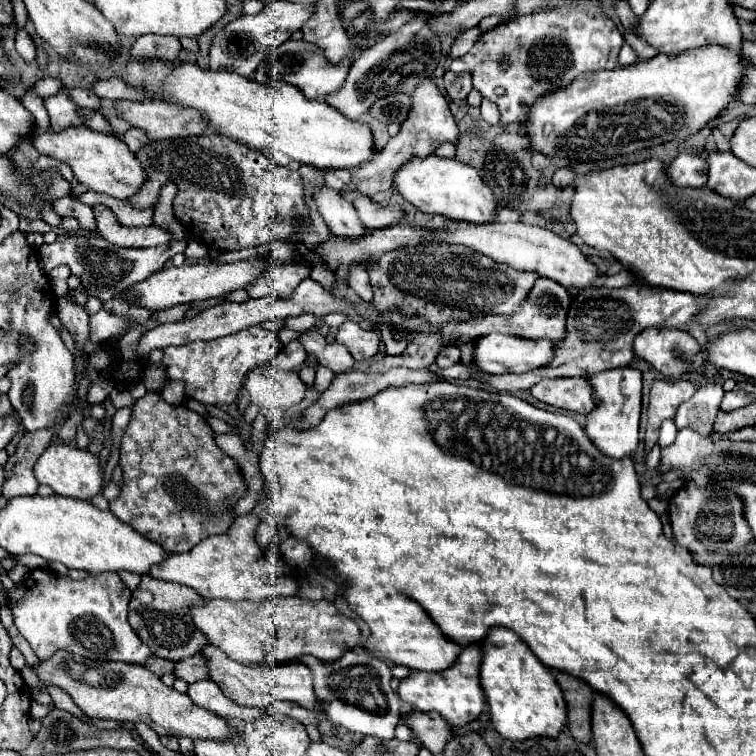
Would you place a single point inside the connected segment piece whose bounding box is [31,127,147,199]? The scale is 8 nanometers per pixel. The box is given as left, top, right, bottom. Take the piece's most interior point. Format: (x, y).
(105, 164)

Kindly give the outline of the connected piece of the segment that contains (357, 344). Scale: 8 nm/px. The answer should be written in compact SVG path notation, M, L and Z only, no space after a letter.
M345 321L337 331L337 343L345 345L357 361L369 361L379 353L379 333L361 329L355 321Z

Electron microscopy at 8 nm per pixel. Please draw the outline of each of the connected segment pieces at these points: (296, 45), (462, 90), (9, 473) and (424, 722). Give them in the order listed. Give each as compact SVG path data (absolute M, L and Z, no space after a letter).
M289 39L287 43L283 43L281 47L277 47L271 57L267 57L265 65L263 65L263 63L259 65L259 69L255 71L253 79L255 79L257 83L287 81L287 83L291 83L291 85L297 85L297 87L305 93L307 99L321 99L321 97L327 97L329 93L337 91L337 89L343 85L349 67L351 67L351 61L349 61L349 59L345 59L345 61L341 61L337 67L333 67L333 65L329 65L329 63L325 61L323 51L321 51L317 45L309 45L309 43L303 41L303 39L299 39L299 41Z
M447 71L445 77L443 77L443 81L445 81L445 89L447 89L449 97L455 103L465 103L467 93L471 91L471 77L469 77L469 73Z
M41 429L35 433L25 433L25 437L19 441L15 453L9 457L9 461L3 465L5 469L5 485L3 485L3 497L13 499L17 495L35 495L37 493L37 479L33 477L33 465L35 459L49 445L55 429Z
M415 711L413 715L405 715L401 719L409 725L421 745L433 755L441 755L445 745L449 743L449 737L453 735L453 727L439 713Z

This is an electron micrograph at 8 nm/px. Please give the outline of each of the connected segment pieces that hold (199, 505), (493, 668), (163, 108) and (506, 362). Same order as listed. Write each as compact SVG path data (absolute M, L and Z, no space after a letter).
M151 391L135 401L131 423L121 441L119 465L123 471L124 486L119 497L111 503L111 511L147 539L161 543L169 553L185 553L203 539L225 533L235 519L233 505L247 493L247 483L237 469L235 459L219 449L215 443L215 431L207 425L207 421L185 405L165 403L159 393Z
M495 627L483 643L481 685L491 709L493 725L503 739L525 741L535 737L555 739L567 723L567 705L563 693L553 677L553 671L545 667L535 653L505 627Z
M117 101L117 111L133 127L145 129L151 139L175 139L205 133L205 121L201 121L201 113L193 113L193 109L177 109L177 105L169 105L167 101Z
M489 333L475 341L475 365L485 373L527 373L545 367L553 359L555 343L549 339L525 339L505 333Z

